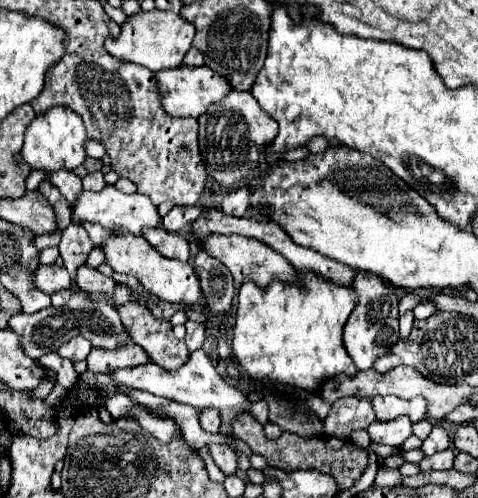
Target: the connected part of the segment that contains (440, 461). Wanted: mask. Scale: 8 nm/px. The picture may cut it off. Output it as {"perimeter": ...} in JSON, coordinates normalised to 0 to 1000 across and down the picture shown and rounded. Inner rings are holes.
{"perimeter":[[[935,900],[935,904],[918,908],[918,912],[889,916],[877,928],[877,944],[881,948],[897,948],[897,944],[939,944],[939,940],[948,940],[948,920],[952,920],[952,908],[944,900]]]}

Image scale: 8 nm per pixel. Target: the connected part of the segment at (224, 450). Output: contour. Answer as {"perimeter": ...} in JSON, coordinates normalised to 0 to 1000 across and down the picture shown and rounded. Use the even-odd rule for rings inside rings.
{"perimeter":[[[437,892],[437,904],[441,904],[450,932],[467,944],[467,952],[492,952],[496,948],[500,928],[496,928],[492,904],[483,904],[471,892]]]}

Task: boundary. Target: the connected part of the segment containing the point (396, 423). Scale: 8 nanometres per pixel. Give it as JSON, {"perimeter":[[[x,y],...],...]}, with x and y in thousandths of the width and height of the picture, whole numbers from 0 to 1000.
{"perimeter":[[[839,835],[818,847],[780,847],[768,867],[789,892],[839,896],[860,876],[860,843],[851,835]]]}

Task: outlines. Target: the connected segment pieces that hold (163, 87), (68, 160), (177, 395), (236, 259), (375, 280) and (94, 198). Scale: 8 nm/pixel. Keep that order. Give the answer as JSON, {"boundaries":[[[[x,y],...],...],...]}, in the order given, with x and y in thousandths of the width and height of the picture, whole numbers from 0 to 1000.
{"boundaries":[[[[374,133],[362,141],[337,141],[324,149],[324,157],[345,225],[354,233],[374,233],[374,237],[416,237],[437,217],[437,209],[462,201],[483,185],[483,169],[433,133],[416,133],[416,137]]],[[[111,213],[90,229],[77,229],[73,241],[52,261],[52,285],[44,313],[48,321],[77,341],[115,345],[115,341],[157,341],[178,325],[178,253],[165,229],[144,221],[140,213]]],[[[408,703],[395,711],[391,731],[383,731],[370,743],[341,743],[328,731],[312,727],[303,735],[282,735],[282,739],[253,739],[253,743],[232,743],[241,767],[262,771],[270,779],[287,779],[287,783],[308,783],[324,795],[349,799],[349,803],[366,803],[379,811],[395,811],[412,823],[429,823],[429,819],[487,819],[487,823],[504,823],[504,827],[521,827],[525,823],[525,807],[517,803],[517,795],[508,787],[500,787],[492,775],[475,771],[454,743],[446,739],[441,723],[433,719],[433,711],[425,703]]],[[[446,470],[446,474],[429,474],[429,482],[416,486],[416,498],[429,502],[433,510],[441,510],[446,518],[454,518],[462,530],[471,530],[479,538],[479,546],[487,550],[487,562],[492,570],[504,570],[508,558],[521,558],[554,578],[571,558],[588,558],[592,566],[613,566],[617,562],[617,550],[613,550],[613,534],[584,510],[584,506],[571,506],[571,498],[546,490],[542,482],[529,482],[529,478],[517,478],[517,474],[500,474],[500,470],[479,470],[479,474],[467,474],[467,470]]],[[[755,546],[747,562],[738,562],[738,578],[751,590],[751,610],[730,635],[718,667],[718,691],[751,743],[768,743],[780,735],[780,723],[801,715],[814,695],[822,695],[835,679],[835,598],[814,586],[814,566],[785,554]]],[[[220,373],[215,386],[174,386],[169,398],[157,410],[153,422],[153,446],[169,450],[169,446],[195,446],[195,450],[211,450],[215,458],[232,462],[245,454],[257,454],[266,462],[274,462],[282,474],[299,470],[299,458],[328,458],[337,446],[337,434],[328,426],[328,414],[299,390],[253,390],[241,373]]]]}

